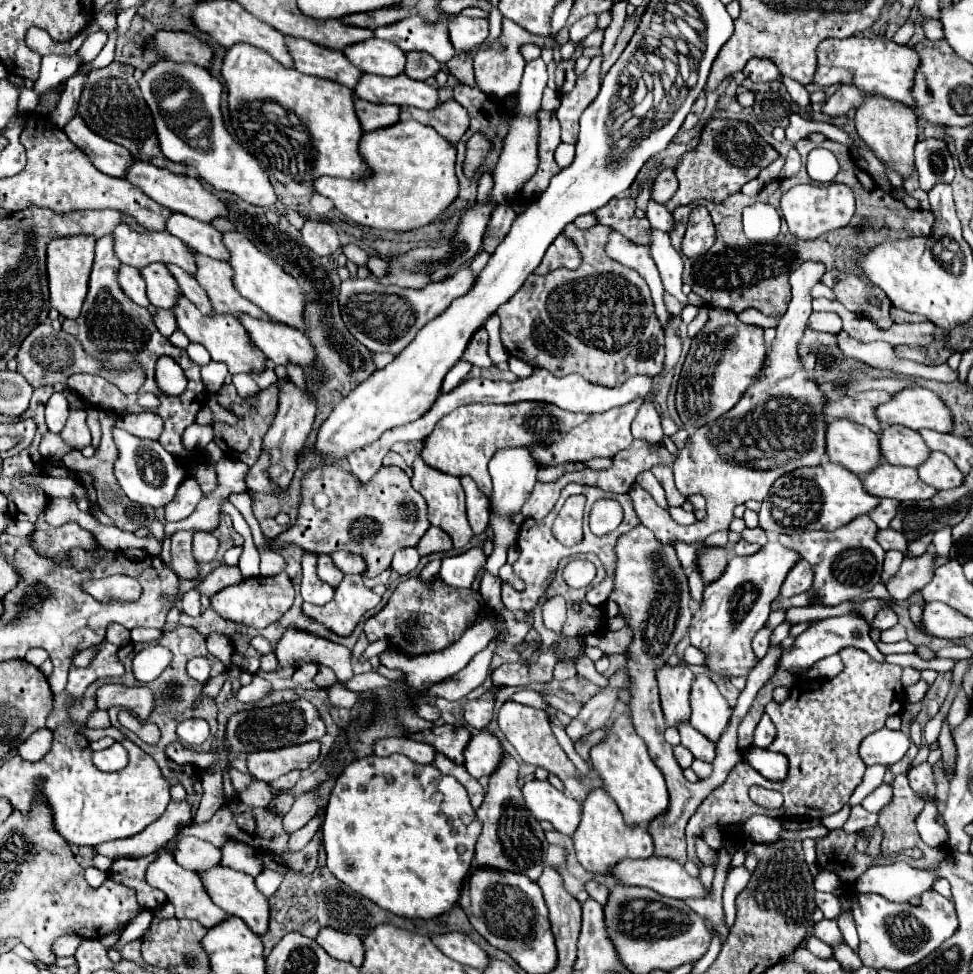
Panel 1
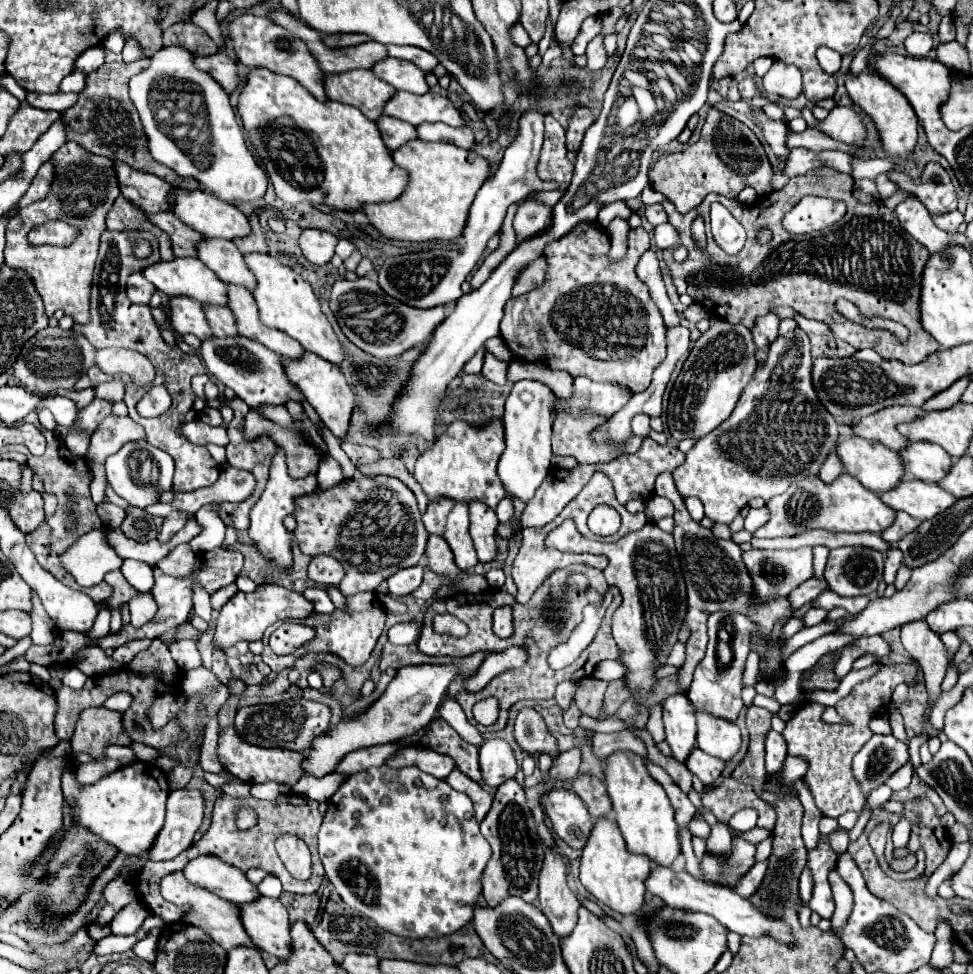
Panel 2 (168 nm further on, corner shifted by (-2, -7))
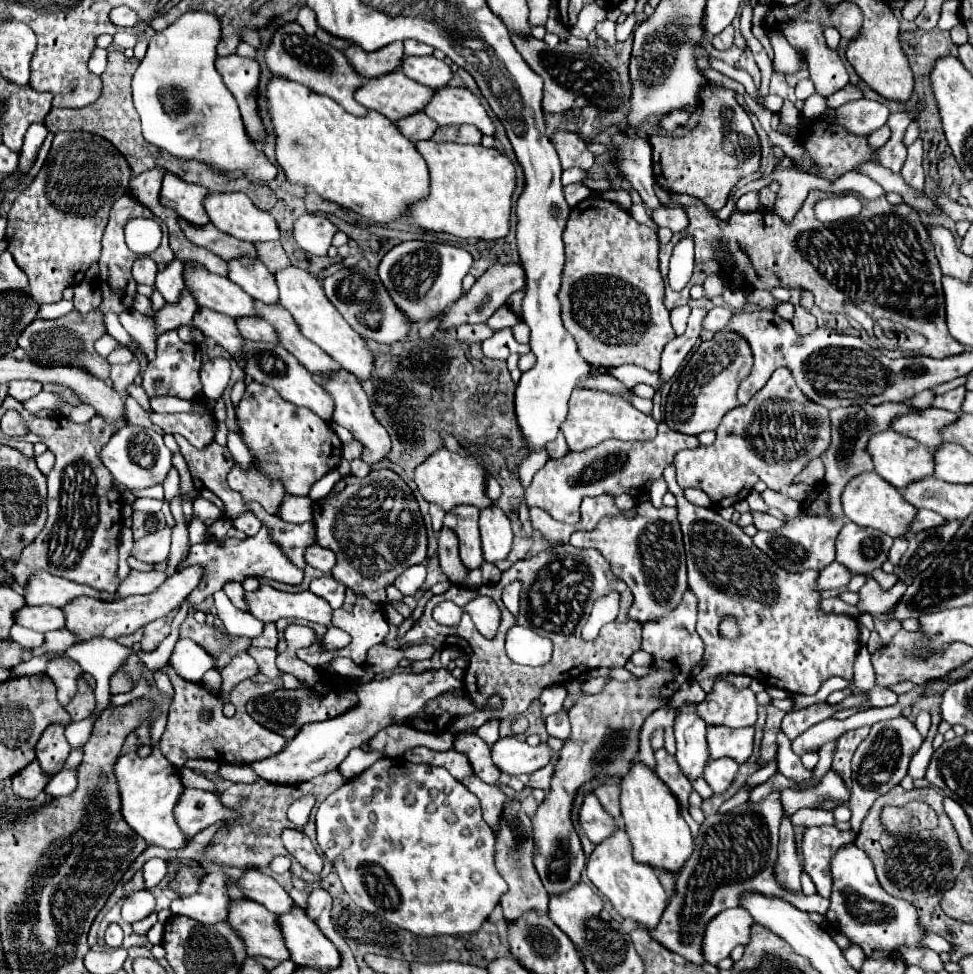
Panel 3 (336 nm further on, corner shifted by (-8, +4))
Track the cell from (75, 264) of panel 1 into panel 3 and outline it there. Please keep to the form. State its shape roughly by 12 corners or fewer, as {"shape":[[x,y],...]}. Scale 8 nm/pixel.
{"shape":[[54,135],[8,213],[38,303],[100,259],[132,169],[110,141]]}

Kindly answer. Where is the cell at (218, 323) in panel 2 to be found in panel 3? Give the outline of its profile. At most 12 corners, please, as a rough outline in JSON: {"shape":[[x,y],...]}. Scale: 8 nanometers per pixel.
{"shape":[[238,317],[242,337],[278,343],[274,327],[260,317]]}

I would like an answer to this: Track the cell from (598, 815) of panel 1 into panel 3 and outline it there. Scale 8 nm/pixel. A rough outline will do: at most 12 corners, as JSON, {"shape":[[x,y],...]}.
{"shape":[[622,827],[594,847],[586,875],[624,919],[654,927],[668,905]]}

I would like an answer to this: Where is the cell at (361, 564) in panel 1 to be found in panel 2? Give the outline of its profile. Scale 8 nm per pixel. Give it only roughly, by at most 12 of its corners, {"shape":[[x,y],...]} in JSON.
{"shape":[[314,556],[308,578],[336,586],[344,570],[332,556]]}

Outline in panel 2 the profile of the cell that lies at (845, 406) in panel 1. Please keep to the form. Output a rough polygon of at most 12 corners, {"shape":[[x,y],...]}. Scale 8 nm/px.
{"shape":[[912,406],[884,408],[854,424],[854,434],[900,452],[908,438],[898,424],[920,416]]}

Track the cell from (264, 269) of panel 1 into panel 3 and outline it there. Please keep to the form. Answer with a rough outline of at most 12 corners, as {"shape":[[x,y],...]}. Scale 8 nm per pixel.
{"shape":[[278,269],[280,305],[342,369],[370,377],[372,353],[320,281]]}

